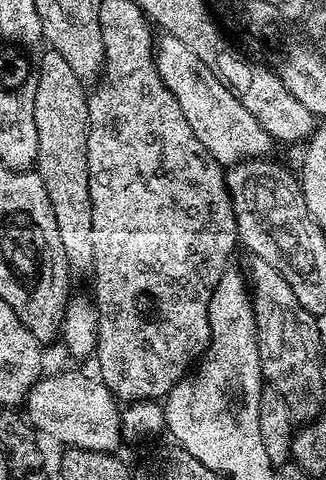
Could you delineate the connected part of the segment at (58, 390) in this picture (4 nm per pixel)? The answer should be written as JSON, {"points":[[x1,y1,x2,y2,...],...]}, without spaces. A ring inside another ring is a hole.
{"points":[[60,371,57,375,45,374,28,391,26,400,26,418,37,432,49,435,52,439,64,443,65,448,78,447,82,451,106,451,109,453,117,450,116,446,122,443,120,433,121,404,116,396,110,393,110,389,99,378,83,375,80,371]]}

